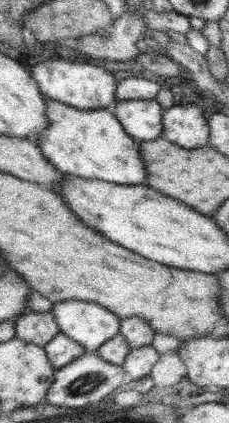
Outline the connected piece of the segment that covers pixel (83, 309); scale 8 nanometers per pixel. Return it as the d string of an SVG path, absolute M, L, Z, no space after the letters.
M69 299L53 302L51 313L59 331L86 350L99 349L120 333L120 318L99 303Z

